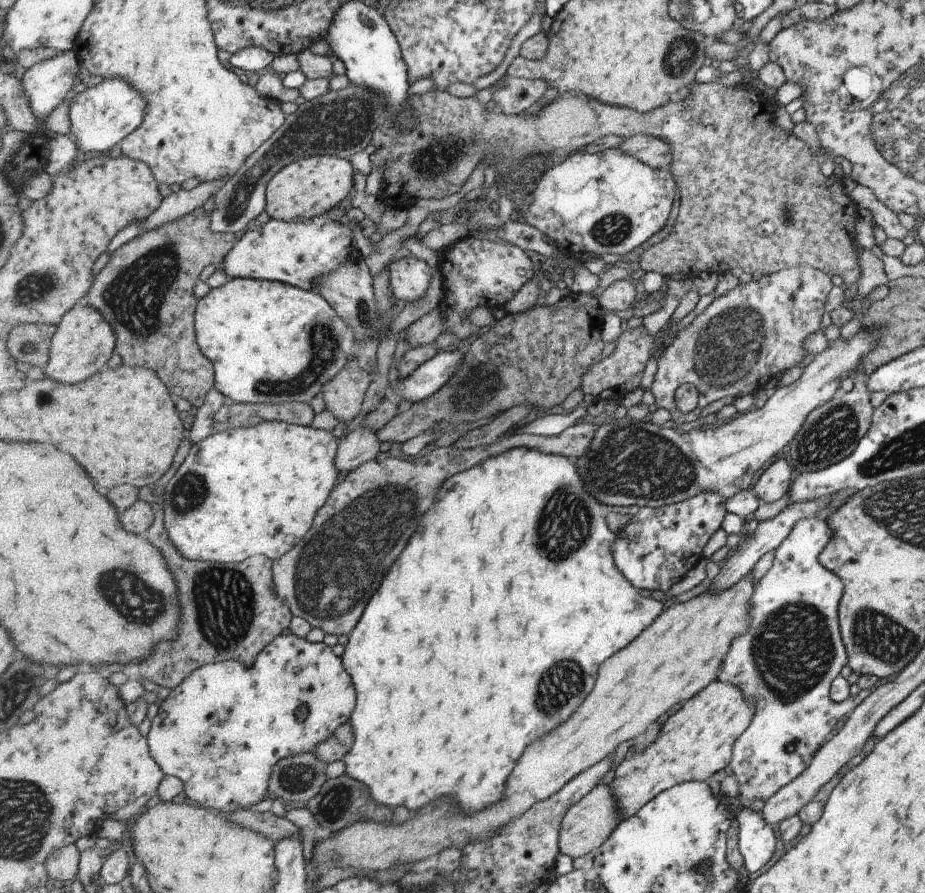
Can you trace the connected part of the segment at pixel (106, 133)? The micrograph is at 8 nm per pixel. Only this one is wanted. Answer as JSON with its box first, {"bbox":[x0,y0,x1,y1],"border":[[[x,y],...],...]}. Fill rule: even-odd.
{"bbox":[68,77,150,152],"border":[[[121,77],[103,78],[100,83],[76,94],[68,106],[70,107],[68,116],[71,133],[77,138],[78,148],[83,152],[108,151],[112,146],[119,144],[132,132],[135,132],[146,119],[147,111],[150,111],[147,95]]]}

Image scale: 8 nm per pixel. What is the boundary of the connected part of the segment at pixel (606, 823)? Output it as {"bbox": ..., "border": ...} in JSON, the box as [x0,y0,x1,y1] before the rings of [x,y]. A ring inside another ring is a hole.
{"bbox":[560,785,620,859],"border":[[[597,785],[583,800],[571,807],[563,817],[560,828],[560,852],[571,859],[595,853],[620,823],[618,799],[608,785]]]}

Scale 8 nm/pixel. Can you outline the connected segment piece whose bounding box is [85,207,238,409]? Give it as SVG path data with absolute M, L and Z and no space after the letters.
M201 207L159 228L141 232L113 252L109 262L97 274L94 285L85 298L113 325L118 336L116 354L123 358L123 364L147 367L149 358L153 360L155 352L159 350L159 374L163 376L163 380L167 380L167 384L171 384L170 392L186 399L197 409L205 404L207 394L216 388L216 372L213 361L204 354L196 337L195 311L198 298L195 298L193 288L207 265L221 263L238 243L235 232L220 233L214 231L211 225L212 212Z

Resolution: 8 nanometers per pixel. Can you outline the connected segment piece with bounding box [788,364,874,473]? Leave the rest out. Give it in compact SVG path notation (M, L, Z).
M858 366L849 377L853 387L848 392L836 392L828 401L817 405L799 428L799 432L788 442L789 459L792 468L800 473L818 471L849 456L861 437L867 432L872 419L871 403L866 389L866 374Z

